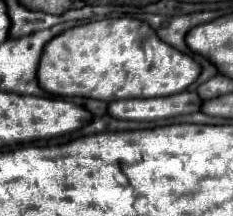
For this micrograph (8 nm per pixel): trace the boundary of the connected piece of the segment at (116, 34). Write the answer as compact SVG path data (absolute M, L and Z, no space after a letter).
M105 18L61 32L45 44L37 80L55 96L81 96L103 102L171 96L187 90L199 76L199 64L159 40L155 30L137 18Z

